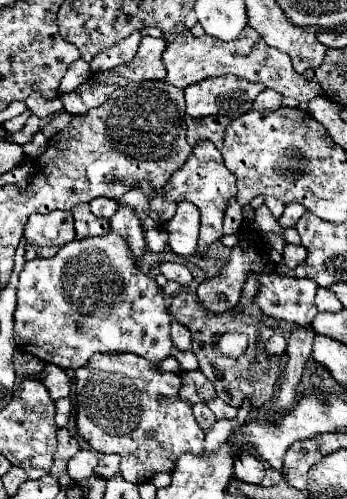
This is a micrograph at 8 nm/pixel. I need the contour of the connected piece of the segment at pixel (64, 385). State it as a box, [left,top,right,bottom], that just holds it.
[38,364,72,400]

